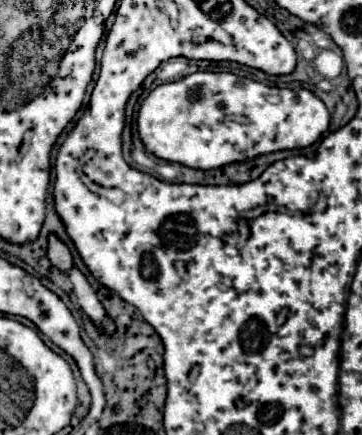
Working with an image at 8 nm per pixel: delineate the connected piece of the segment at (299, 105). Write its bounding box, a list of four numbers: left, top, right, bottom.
[139,71,329,170]

